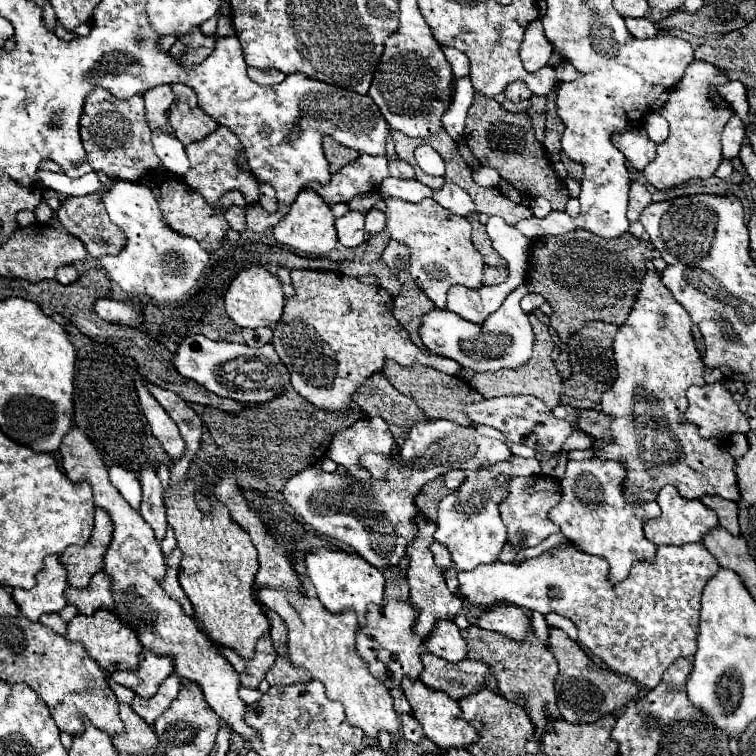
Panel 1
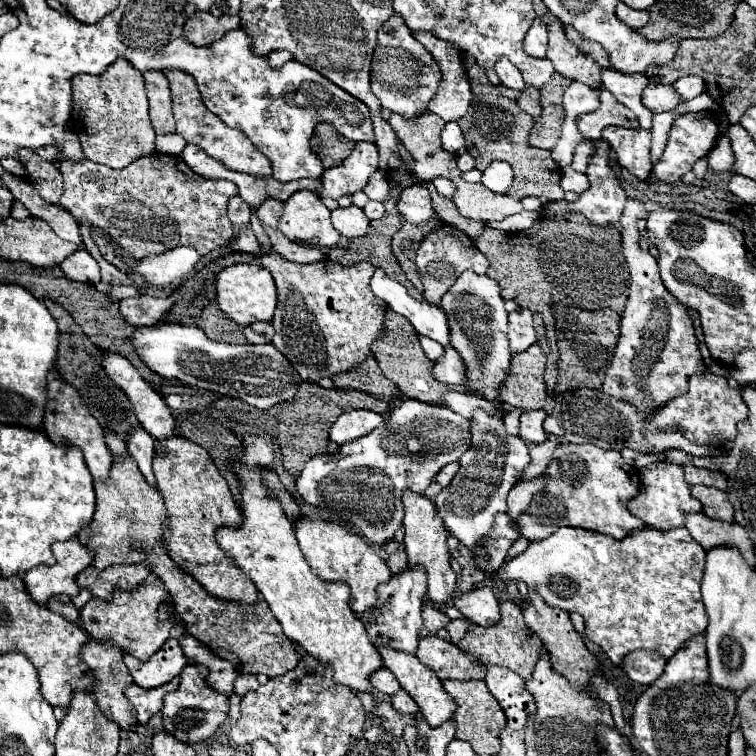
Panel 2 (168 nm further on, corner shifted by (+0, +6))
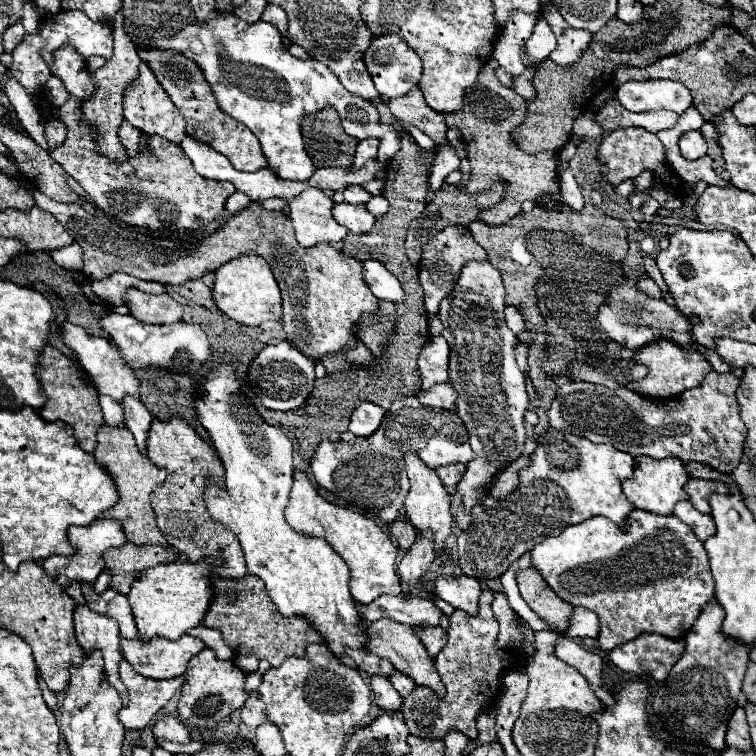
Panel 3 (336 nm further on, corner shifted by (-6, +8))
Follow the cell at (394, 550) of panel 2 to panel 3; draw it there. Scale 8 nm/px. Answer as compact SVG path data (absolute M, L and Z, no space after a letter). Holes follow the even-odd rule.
M399 514L399 516L389 524L389 530L391 530L391 534L393 534L393 538L395 538L395 542L399 544L401 550L407 550L407 548L413 544L415 534L417 534L415 526L413 526L403 514Z

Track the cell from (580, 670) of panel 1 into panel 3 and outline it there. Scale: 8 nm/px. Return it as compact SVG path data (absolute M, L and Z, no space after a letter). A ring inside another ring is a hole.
M535 568L519 570L515 574L515 580L517 580L523 600L529 604L529 608L533 612L537 612L545 622L555 626L559 632L567 628L567 620L573 612L573 606L569 602L561 600L549 588L545 578Z

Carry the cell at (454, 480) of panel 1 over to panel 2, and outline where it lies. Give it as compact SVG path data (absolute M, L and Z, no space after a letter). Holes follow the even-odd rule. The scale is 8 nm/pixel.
M455 462L455 464L447 464L437 476L435 476L435 480L441 484L441 486L449 486L449 482L453 480L453 476L457 474L457 470L459 470L459 464Z

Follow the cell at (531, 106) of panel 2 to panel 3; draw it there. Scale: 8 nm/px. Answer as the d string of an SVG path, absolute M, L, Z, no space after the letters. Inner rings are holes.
M527 68L523 74L519 76L513 76L513 88L519 96L523 96L527 102L535 98L535 88L533 88L533 74L535 70L533 68Z

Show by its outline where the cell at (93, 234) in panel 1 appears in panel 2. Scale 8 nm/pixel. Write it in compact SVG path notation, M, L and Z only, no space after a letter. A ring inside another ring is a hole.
M153 154L143 160L131 162L127 168L115 170L103 164L85 162L69 162L61 160L59 170L63 174L63 196L59 206L73 214L73 218L81 222L89 222L91 230L101 230L107 234L117 248L121 248L123 256L141 258L141 254L159 254L171 250L173 246L191 246L199 250L199 254L209 254L221 246L225 246L233 238L233 224L227 218L227 202L237 196L237 184L229 180L207 180L189 170L179 156Z

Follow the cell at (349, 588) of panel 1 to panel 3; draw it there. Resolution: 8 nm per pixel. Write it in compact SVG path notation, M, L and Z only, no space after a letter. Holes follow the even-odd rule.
M295 470L289 504L285 506L285 520L297 532L307 536L319 536L331 544L331 548L345 560L351 572L349 590L355 602L371 604L381 594L401 594L397 574L397 552L393 538L371 518L359 512L355 506L335 506L317 494L315 486L303 470Z

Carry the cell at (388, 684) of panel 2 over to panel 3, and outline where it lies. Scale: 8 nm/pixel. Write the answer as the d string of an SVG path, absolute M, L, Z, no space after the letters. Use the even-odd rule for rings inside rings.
M347 648L347 656L351 656L351 658L357 662L357 666L359 666L363 672L367 672L369 676L371 676L371 674L391 676L391 672L393 672L393 666L391 666L387 660L377 658L377 656L373 656L371 652L367 652L367 650L349 650L349 648Z

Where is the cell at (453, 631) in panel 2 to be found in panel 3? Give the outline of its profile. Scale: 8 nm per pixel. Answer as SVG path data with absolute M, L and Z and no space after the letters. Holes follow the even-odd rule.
M483 590L479 598L479 614L469 616L463 610L455 610L449 620L449 642L435 656L435 666L447 688L445 696L437 700L437 694L431 688L415 686L415 690L403 698L401 712L411 734L423 738L445 738L451 728L459 732L477 732L477 716L487 708L493 708L501 692L501 676L507 670L519 668L525 664L521 650L501 650L495 646L499 634L499 622L491 612L491 602L495 598L493 590Z

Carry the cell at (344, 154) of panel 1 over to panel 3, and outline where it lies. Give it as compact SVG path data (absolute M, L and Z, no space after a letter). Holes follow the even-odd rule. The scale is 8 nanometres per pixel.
M323 108L319 112L307 114L301 120L301 134L305 142L305 152L311 162L321 166L351 166L355 158L357 138L349 136L341 128L341 120L335 108Z

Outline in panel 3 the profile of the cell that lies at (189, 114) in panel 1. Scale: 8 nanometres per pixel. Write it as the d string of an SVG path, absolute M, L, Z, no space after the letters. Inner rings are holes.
M137 48L137 52L139 52L141 60L151 68L151 72L155 74L155 78L159 80L163 90L169 94L173 104L185 116L187 134L191 138L201 140L201 142L209 144L211 148L215 148L217 152L221 152L225 158L229 158L229 162L237 170L261 170L261 168L265 168L267 162L263 162L263 152L259 148L259 142L255 140L255 136L249 132L247 126L243 126L239 120L235 120L229 114L223 114L219 110L209 82L205 80L201 68L193 60L185 58L181 52L175 52L175 50Z

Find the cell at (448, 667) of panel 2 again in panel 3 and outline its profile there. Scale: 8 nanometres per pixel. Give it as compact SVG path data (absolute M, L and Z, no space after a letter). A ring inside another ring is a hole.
M431 626L431 628L413 628L417 638L425 644L429 656L433 658L435 654L439 654L439 650L445 646L447 640L447 632L441 626Z

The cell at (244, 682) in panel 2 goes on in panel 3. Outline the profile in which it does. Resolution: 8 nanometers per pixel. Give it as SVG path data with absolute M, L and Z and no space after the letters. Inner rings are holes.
M238 654L235 656L235 665L241 670L245 670L247 674L258 670L259 660L253 655Z

